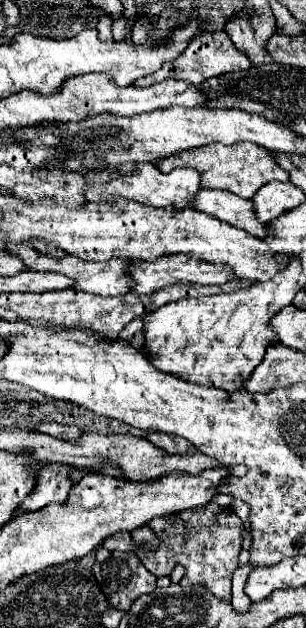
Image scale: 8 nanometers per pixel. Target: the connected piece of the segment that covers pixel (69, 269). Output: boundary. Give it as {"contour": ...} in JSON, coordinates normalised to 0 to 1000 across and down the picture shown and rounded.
{"contour":[[[72,392],[72,401],[52,398],[52,408],[85,420],[92,430],[137,430],[137,433],[190,433],[209,436],[222,443],[235,443],[248,449],[248,462],[261,465],[294,465],[294,468],[320,468],[320,471],[399,471],[412,465],[431,462],[438,449],[418,439],[412,427],[418,427],[418,414],[346,414],[346,417],[275,417],[248,408],[209,408],[203,414],[176,414],[157,411],[144,404],[124,404],[98,395]]]}

